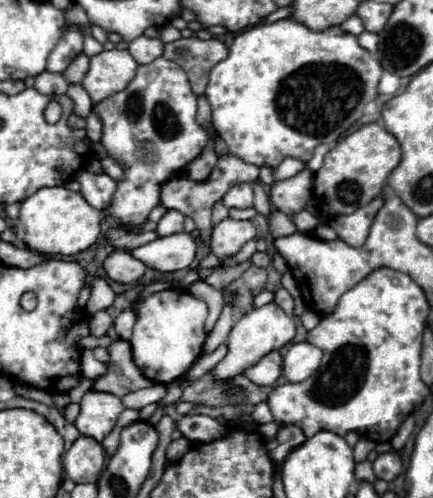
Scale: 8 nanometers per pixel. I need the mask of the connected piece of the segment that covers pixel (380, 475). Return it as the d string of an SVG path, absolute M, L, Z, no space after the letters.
M381 453L381 455L373 461L373 471L375 471L377 479L393 481L393 479L403 471L401 457L399 457L397 453Z

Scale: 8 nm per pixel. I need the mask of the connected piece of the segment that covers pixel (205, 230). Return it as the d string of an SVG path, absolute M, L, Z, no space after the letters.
M223 155L223 157L219 157L219 163L215 165L215 169L213 169L213 173L211 173L211 177L207 181L191 181L191 179L185 179L185 177L179 175L179 177L171 177L165 183L161 183L161 205L167 207L167 209L181 211L183 215L193 217L201 241L209 243L211 229L213 229L213 223L211 223L211 209L213 209L213 205L233 185L237 185L241 181L255 183L257 179L259 179L259 167L257 165L249 165L249 163L245 163L245 161L241 161L239 157L233 157L233 155Z

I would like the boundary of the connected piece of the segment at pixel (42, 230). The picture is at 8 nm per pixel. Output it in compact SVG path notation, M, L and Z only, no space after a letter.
M43 187L21 203L15 235L31 249L51 257L69 257L89 249L101 235L101 211L67 187Z

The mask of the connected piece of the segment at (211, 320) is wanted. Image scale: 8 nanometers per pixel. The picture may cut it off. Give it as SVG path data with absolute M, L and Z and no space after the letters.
M197 281L195 285L191 285L189 293L195 295L197 299L205 301L207 307L209 307L209 315L207 315L207 321L205 321L205 331L209 333L209 331L213 329L215 321L219 319L223 305L225 305L225 301L223 301L223 291L219 291L219 289L215 289L215 287L207 285L205 281Z

